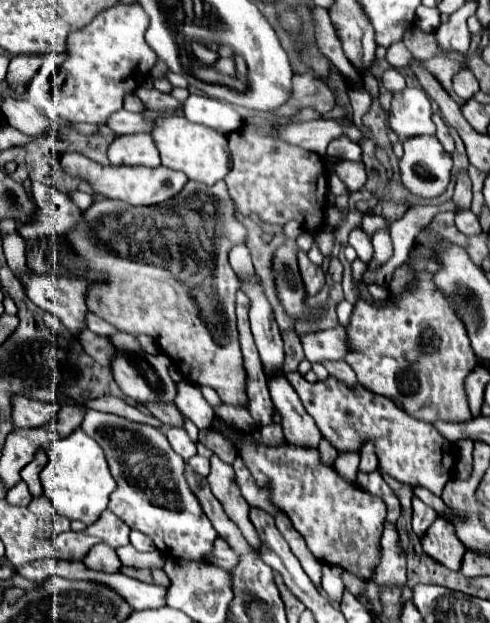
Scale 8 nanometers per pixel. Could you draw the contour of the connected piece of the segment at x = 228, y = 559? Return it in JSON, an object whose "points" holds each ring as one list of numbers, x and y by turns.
{"points":[[217,539,213,543,213,551,211,551,211,565,221,567,221,569,231,569,235,563,237,563,237,557,229,549,229,545,225,545,225,541]]}

